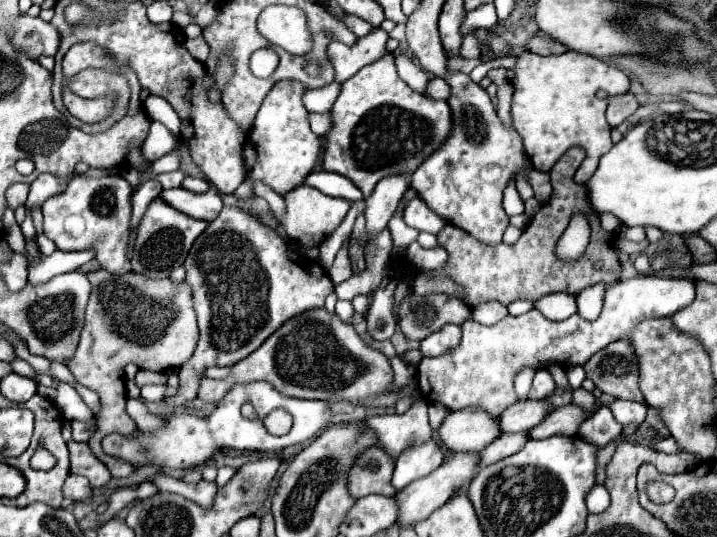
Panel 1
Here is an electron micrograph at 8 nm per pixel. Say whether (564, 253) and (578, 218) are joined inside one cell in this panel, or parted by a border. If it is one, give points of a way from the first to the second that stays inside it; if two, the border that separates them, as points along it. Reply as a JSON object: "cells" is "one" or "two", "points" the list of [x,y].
{"cells":"one","points":[[575,236]]}

